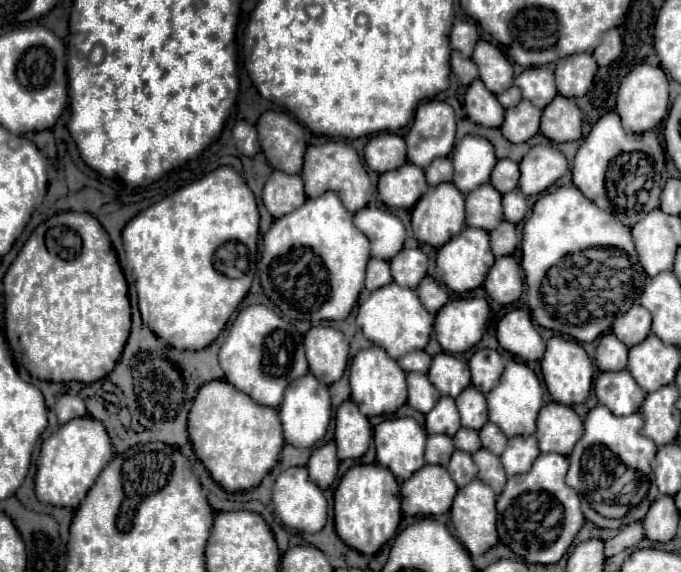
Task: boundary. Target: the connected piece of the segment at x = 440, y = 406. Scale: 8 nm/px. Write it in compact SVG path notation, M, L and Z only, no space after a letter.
M442 396L436 406L426 414L426 432L428 434L448 434L454 436L460 428L460 416L454 404L454 398Z

